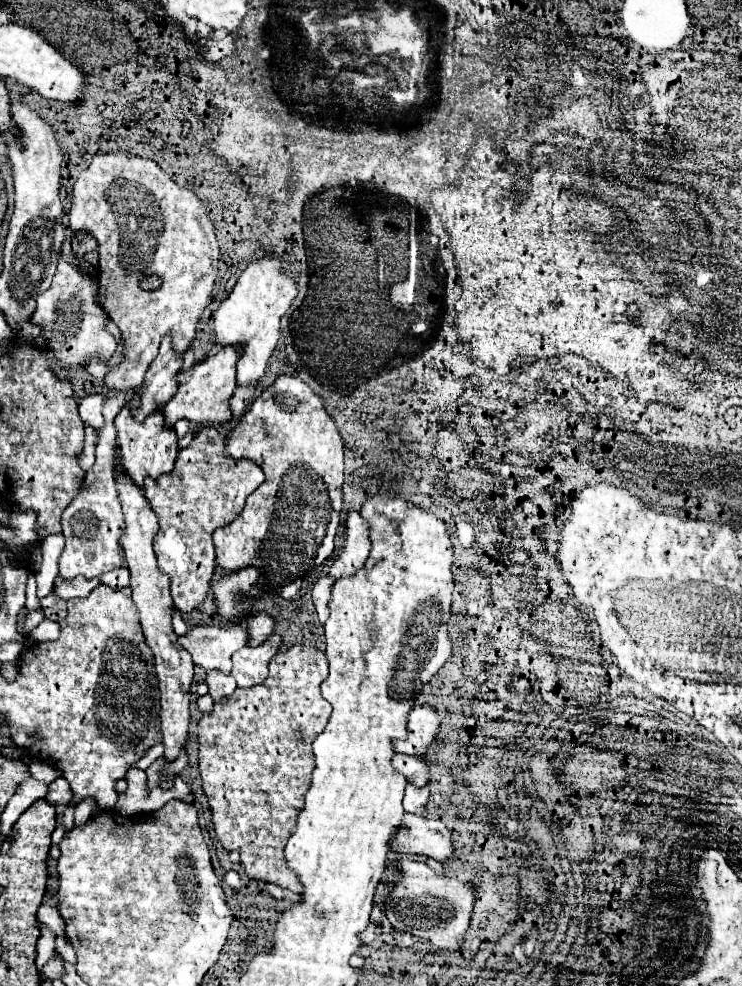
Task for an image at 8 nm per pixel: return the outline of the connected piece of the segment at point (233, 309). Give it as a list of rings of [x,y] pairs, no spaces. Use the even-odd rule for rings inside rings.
[[[265,255],[241,273],[229,297],[215,311],[215,337],[219,345],[245,343],[245,349],[237,363],[237,385],[255,385],[267,367],[267,361],[281,337],[279,319],[291,307],[297,297],[297,283],[283,273],[281,259],[277,255]]]

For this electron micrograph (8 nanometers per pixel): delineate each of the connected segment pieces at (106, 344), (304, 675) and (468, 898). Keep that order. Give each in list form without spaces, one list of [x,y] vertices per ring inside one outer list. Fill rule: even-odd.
[[[59,259],[57,273],[51,287],[37,297],[37,311],[31,317],[33,325],[41,327],[41,335],[47,341],[47,349],[61,369],[87,365],[91,359],[109,361],[115,353],[117,341],[105,331],[107,315],[101,309],[98,299],[96,278],[84,275],[78,267]]]
[[[295,645],[281,651],[269,663],[269,677],[265,683],[249,689],[235,689],[225,701],[217,701],[211,713],[199,719],[199,773],[203,791],[209,799],[213,829],[227,851],[241,855],[241,865],[251,879],[275,883],[293,893],[303,893],[299,877],[287,869],[285,843],[295,831],[295,819],[303,809],[303,793],[311,785],[311,771],[315,769],[311,743],[325,731],[331,715],[331,705],[321,697],[321,683],[329,673],[329,663],[323,651],[311,645]]]
[[[401,857],[401,873],[399,883],[389,893],[389,903],[385,903],[385,915],[389,917],[393,929],[427,939],[439,949],[457,951],[465,943],[465,931],[473,915],[473,885],[455,875],[435,873],[427,863],[411,861],[409,857]]]

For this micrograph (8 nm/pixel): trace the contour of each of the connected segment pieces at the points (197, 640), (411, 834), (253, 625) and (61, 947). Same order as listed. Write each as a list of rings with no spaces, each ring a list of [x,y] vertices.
[[[241,625],[193,627],[185,637],[179,637],[179,643],[189,651],[195,665],[227,675],[231,671],[231,655],[247,643],[247,629]]]
[[[405,813],[405,825],[399,829],[393,849],[403,855],[431,857],[441,863],[455,859],[451,831],[441,823],[421,815]]]
[[[259,613],[257,617],[249,619],[249,647],[257,647],[259,643],[265,643],[269,635],[273,633],[275,619],[269,617],[267,613]]]
[[[57,937],[56,939],[57,952],[69,963],[76,965],[76,953],[66,937]]]

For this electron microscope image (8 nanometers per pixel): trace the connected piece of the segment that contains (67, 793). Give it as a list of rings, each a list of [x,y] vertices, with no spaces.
[[[59,777],[53,781],[53,785],[49,785],[49,793],[47,793],[45,801],[49,805],[57,807],[57,805],[67,805],[71,801],[71,797],[73,797],[73,793],[69,789],[69,783],[63,777]]]

